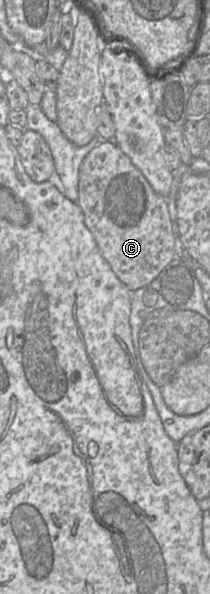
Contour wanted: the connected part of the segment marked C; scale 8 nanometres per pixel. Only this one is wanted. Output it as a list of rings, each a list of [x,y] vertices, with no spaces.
[[[113,141],[102,142],[83,159],[75,205],[80,209],[85,226],[94,237],[102,257],[129,291],[134,292],[150,284],[177,257],[167,197],[158,195],[152,189],[143,174]]]

